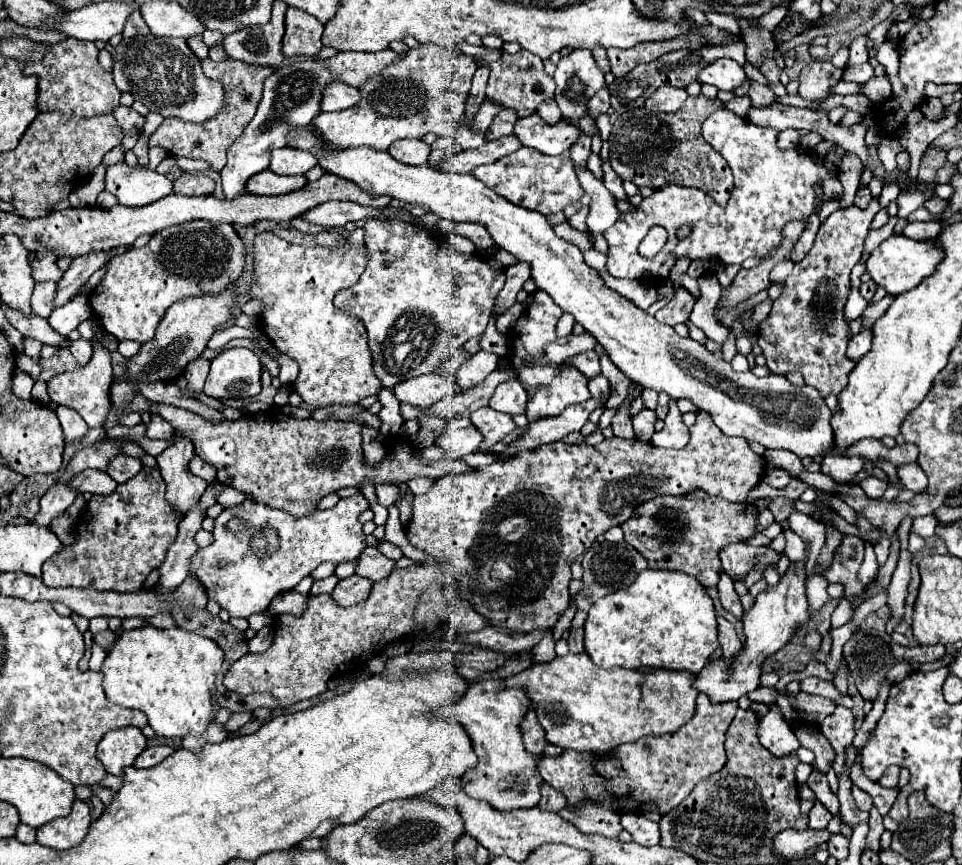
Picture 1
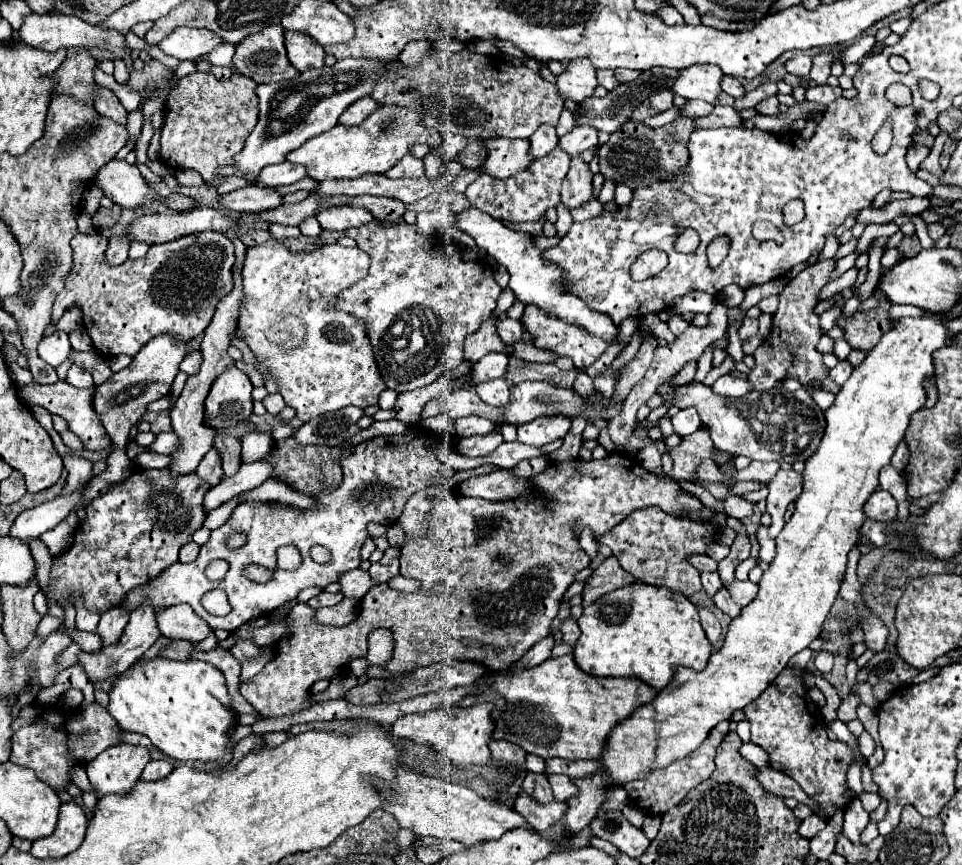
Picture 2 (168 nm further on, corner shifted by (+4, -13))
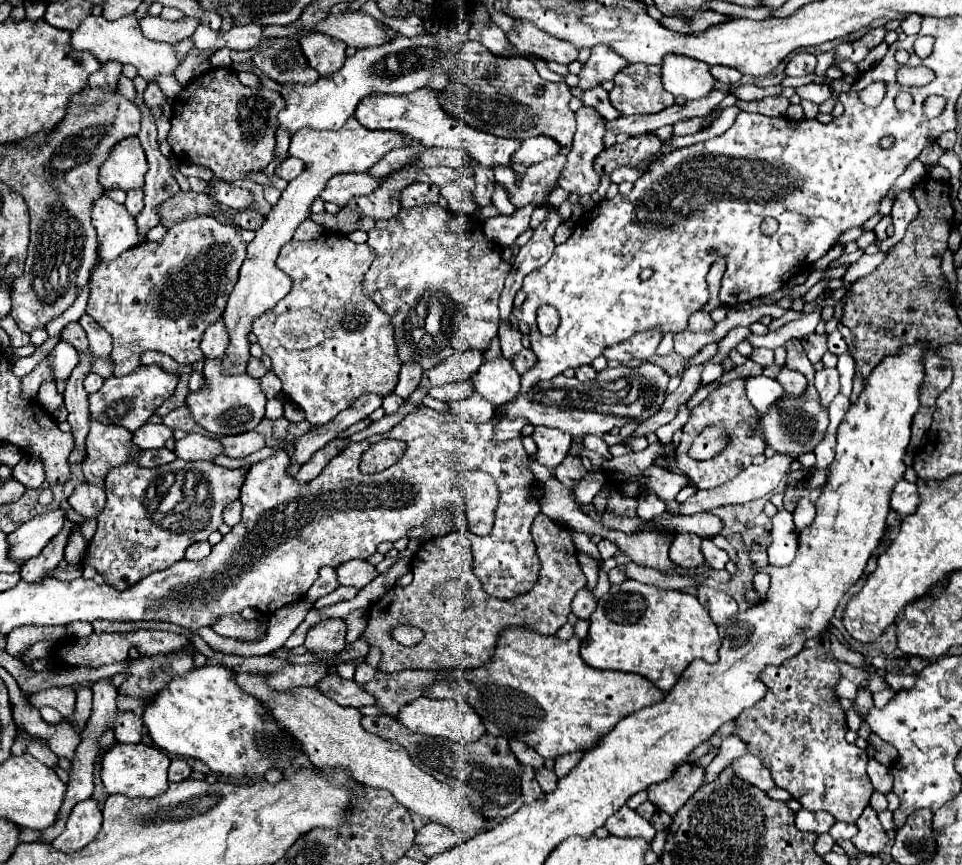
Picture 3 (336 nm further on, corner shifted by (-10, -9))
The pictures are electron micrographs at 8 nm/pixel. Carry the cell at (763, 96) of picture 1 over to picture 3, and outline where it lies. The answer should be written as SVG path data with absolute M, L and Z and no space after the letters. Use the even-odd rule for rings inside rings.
M722 65L712 67L712 75L714 75L720 83L724 83L724 85L728 85L728 87L738 85L740 79L742 79L740 71L736 71L736 69L732 69L732 67L722 67Z

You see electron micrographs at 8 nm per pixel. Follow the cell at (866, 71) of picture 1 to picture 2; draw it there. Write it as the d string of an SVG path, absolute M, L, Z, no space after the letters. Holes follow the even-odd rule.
M818 85L818 87L808 87L806 89L806 101L816 101L828 105L836 97L842 97L842 89L838 87L828 87L828 85Z

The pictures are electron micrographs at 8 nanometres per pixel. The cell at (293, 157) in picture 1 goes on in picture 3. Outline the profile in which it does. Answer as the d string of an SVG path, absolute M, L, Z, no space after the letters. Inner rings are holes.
M286 157L278 167L276 167L276 175L286 179L286 181L292 181L300 175L300 171L304 169L304 163L300 163L300 159L296 157Z

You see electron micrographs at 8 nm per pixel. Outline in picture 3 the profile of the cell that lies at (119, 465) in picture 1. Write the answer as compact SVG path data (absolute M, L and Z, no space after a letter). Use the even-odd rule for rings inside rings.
M140 365L130 375L108 377L98 393L90 395L90 415L108 425L120 425L128 431L136 431L156 413L156 409L174 393L178 375L164 371L160 365Z

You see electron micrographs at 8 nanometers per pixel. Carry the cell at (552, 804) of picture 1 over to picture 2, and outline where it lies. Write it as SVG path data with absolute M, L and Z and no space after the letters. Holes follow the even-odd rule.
M528 773L524 777L524 787L522 787L526 793L530 793L534 799L542 801L542 803L550 803L554 801L554 795L552 795L552 789L550 789L550 783L546 779L546 773Z

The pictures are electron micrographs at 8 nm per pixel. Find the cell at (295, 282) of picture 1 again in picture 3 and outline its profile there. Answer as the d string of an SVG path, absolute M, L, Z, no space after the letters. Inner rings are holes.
M322 233L314 241L288 241L280 249L276 267L292 279L292 289L252 325L258 345L272 359L272 371L282 381L282 393L306 413L306 421L314 427L328 423L366 393L390 395L398 383L402 361L396 355L394 327L390 317L362 293L364 273L374 259L372 247L358 245L340 233Z

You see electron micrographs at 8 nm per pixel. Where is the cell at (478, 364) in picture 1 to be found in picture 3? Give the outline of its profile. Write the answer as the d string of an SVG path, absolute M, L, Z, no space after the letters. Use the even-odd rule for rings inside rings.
M500 321L500 327L498 327L498 335L500 335L500 347L502 347L502 357L504 359L508 359L508 361L512 361L524 347L522 347L522 343L520 343L520 337L522 337L522 333L518 331L518 327L516 325L508 325L506 321L502 323Z

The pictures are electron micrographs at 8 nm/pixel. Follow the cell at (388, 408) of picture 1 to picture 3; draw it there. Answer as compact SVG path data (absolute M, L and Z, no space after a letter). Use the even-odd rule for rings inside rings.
M404 363L402 369L400 369L400 381L394 389L396 395L400 395L402 399L408 399L420 385L420 379L422 379L422 367L420 365L410 365L410 363Z

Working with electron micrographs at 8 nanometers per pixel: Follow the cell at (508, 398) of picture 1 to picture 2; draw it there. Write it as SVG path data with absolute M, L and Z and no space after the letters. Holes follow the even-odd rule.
M500 377L500 379L490 379L486 383L478 383L474 385L474 391L478 393L478 397L494 407L502 407L502 403L506 403L510 399L510 387L508 383Z

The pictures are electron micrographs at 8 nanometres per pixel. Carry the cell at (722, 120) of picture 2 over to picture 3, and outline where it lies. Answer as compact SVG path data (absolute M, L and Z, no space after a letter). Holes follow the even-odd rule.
M712 109L710 115L706 117L692 117L692 119L684 119L678 125L674 125L674 135L694 135L700 133L704 129L708 129L712 125L712 121L716 121L720 117L720 109Z

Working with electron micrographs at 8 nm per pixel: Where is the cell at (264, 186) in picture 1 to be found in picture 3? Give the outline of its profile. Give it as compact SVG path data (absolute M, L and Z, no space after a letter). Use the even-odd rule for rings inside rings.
M212 181L212 187L216 191L216 201L224 203L236 211L244 211L246 207L250 207L254 203L254 197L248 189L234 187L226 181Z

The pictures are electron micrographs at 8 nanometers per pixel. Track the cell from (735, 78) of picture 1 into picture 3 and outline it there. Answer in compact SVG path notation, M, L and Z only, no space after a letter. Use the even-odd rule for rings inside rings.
M666 55L662 63L664 89L674 97L702 99L712 93L716 79L710 73L708 63L688 59L684 55Z

